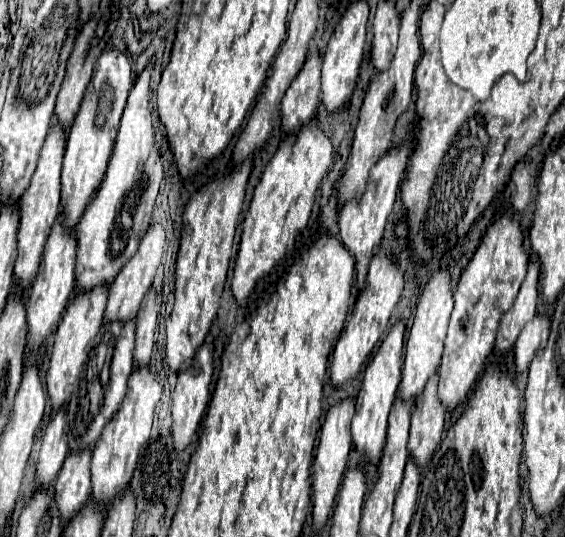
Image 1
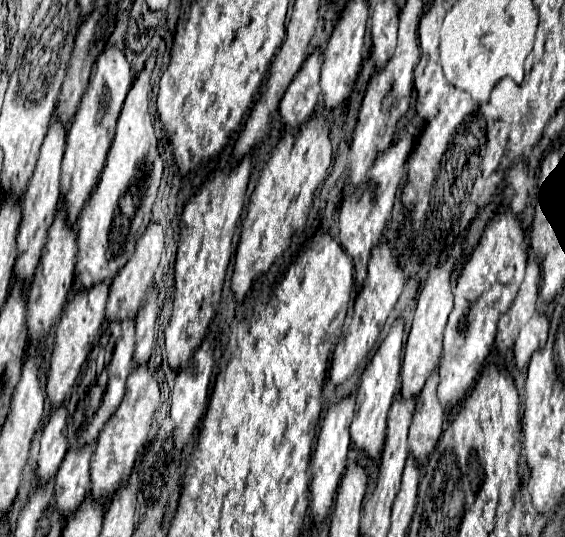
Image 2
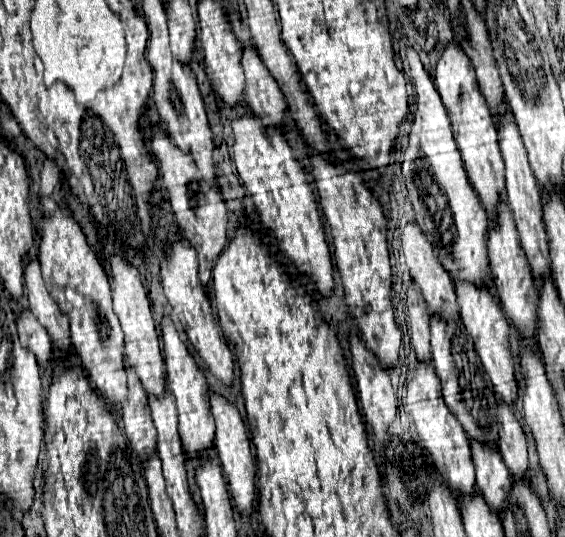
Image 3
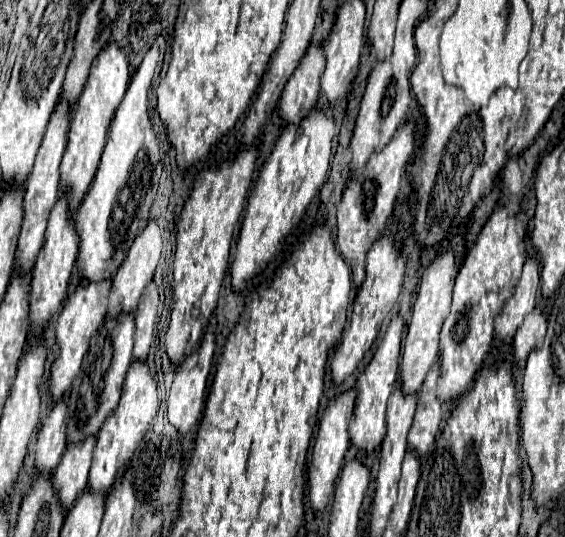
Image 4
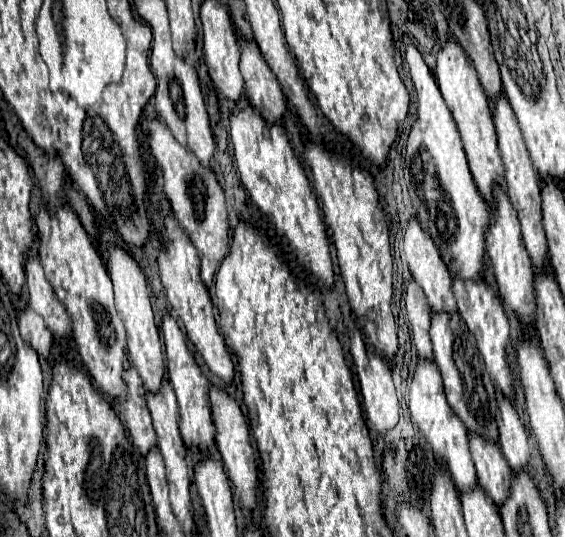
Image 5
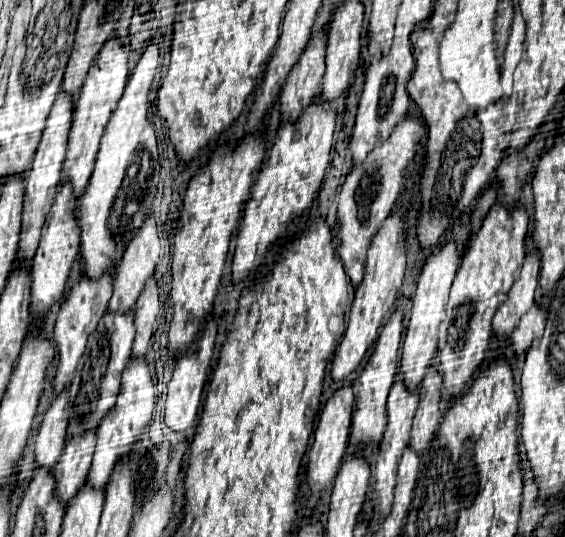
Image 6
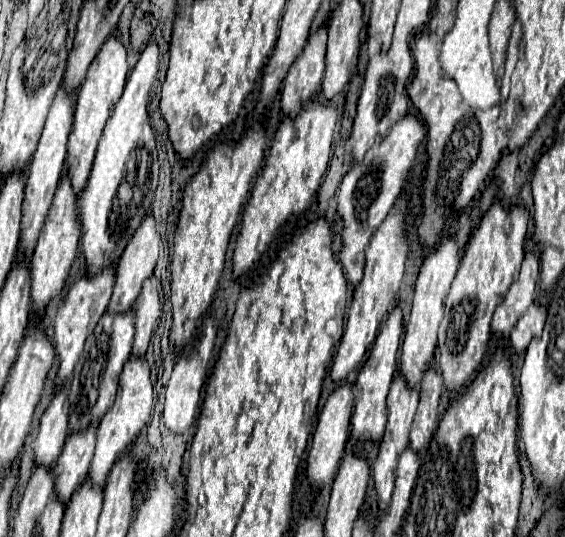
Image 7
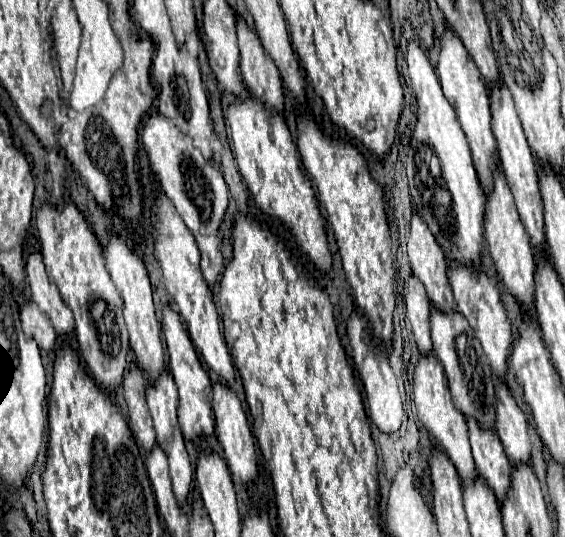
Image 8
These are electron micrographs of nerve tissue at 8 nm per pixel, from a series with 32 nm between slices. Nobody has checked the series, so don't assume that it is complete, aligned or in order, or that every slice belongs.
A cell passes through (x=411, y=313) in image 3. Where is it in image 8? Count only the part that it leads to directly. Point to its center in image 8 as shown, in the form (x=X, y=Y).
(x=417, y=305)

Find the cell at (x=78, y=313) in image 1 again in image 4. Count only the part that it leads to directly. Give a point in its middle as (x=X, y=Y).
(x=82, y=316)

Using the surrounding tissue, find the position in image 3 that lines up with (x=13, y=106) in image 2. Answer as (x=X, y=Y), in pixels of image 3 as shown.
(x=551, y=106)

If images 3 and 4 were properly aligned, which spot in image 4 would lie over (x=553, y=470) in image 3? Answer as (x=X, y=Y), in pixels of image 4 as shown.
(x=11, y=470)

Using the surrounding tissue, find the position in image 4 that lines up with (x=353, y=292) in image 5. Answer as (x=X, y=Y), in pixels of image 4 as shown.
(x=211, y=292)

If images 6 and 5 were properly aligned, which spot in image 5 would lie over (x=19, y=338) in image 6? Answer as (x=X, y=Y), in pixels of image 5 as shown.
(x=545, y=338)

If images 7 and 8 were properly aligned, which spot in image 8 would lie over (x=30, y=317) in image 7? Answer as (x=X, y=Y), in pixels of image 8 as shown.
(x=534, y=317)

